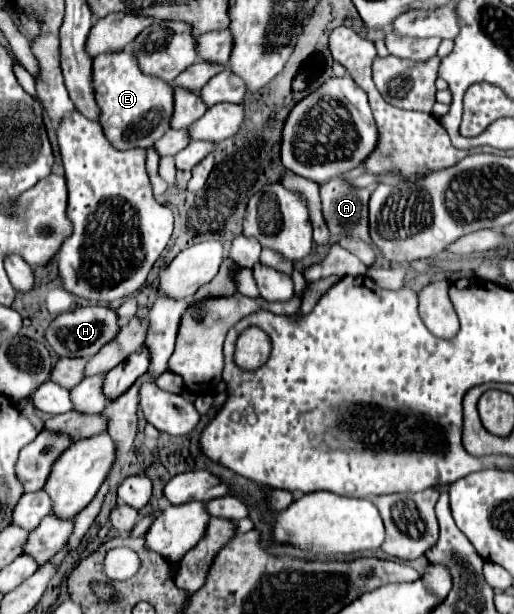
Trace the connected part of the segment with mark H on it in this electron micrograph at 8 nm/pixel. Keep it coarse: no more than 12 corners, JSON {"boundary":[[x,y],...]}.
{"boundary":[[109,306],[59,314],[45,340],[59,358],[91,358],[119,332]]}

